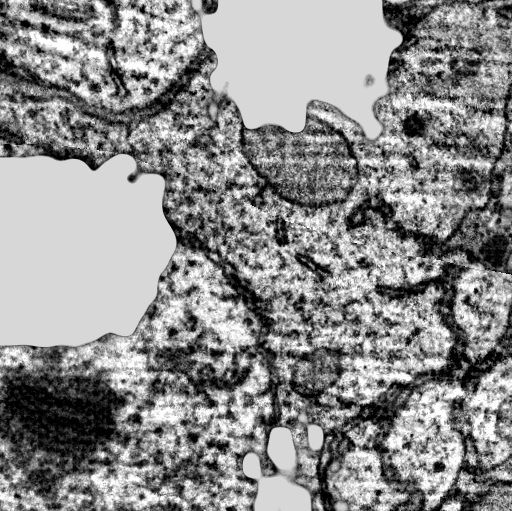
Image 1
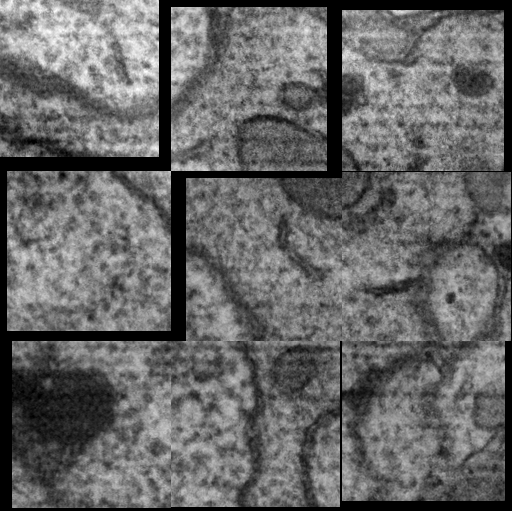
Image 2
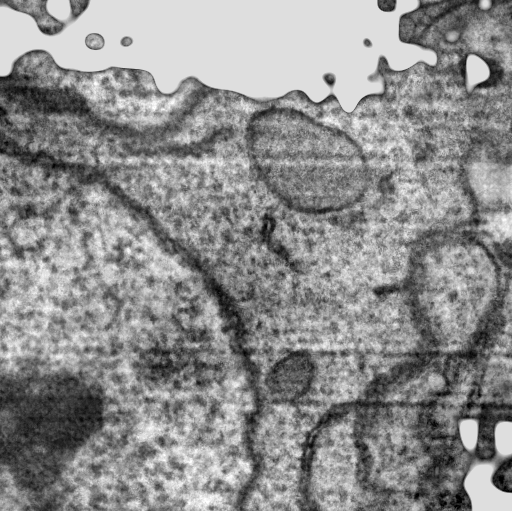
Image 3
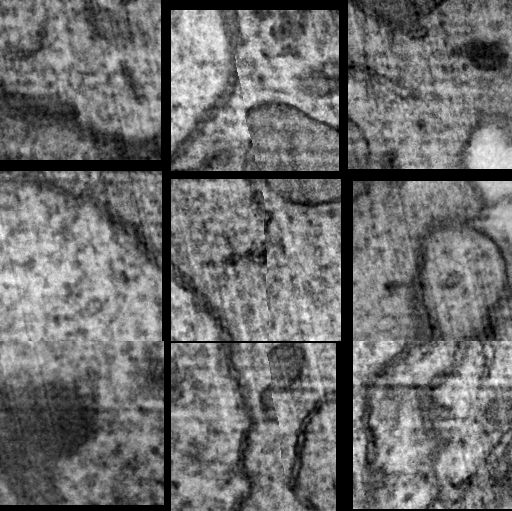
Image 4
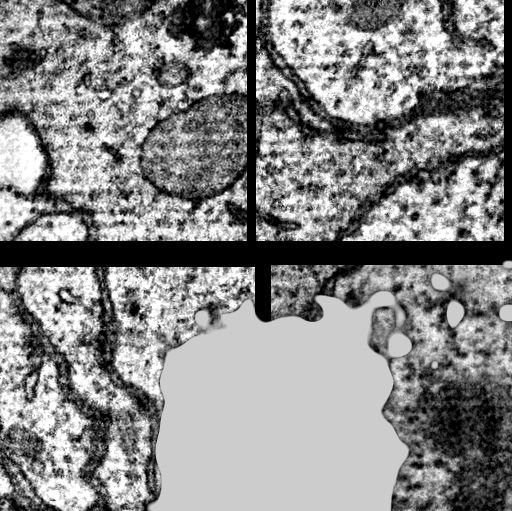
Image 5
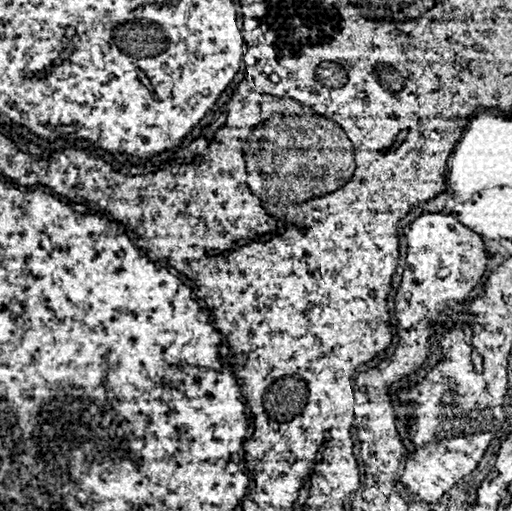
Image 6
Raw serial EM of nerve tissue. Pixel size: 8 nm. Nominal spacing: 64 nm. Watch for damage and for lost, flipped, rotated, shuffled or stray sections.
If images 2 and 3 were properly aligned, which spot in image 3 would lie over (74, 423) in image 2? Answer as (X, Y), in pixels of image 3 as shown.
(62, 427)

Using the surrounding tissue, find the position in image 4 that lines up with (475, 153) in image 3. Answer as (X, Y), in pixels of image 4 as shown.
(480, 136)

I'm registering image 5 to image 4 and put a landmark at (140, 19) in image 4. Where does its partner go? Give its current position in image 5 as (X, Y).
(355, 0)

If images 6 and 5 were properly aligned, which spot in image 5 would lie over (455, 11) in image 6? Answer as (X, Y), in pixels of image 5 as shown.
(42, 9)

